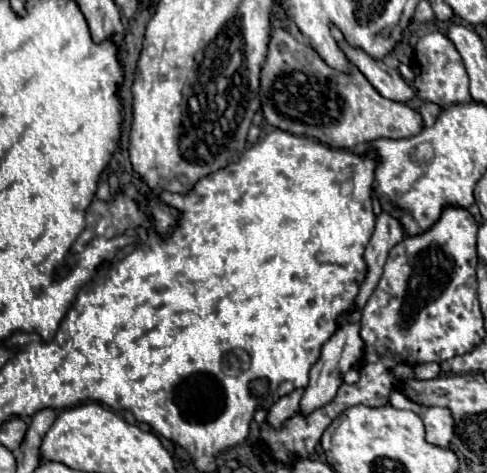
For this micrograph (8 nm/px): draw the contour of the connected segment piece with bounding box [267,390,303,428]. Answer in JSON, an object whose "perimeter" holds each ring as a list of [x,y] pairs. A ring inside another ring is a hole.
{"perimeter":[[[295,390],[283,398],[279,398],[279,402],[275,402],[269,410],[267,422],[275,428],[279,428],[287,418],[291,418],[297,410],[299,410],[299,400],[303,396],[303,390]]]}

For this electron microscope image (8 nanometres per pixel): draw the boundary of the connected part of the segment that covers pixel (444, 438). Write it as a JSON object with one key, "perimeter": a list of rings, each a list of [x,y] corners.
{"perimeter":[[[427,408],[423,414],[427,442],[447,448],[453,438],[453,416],[449,408]]]}

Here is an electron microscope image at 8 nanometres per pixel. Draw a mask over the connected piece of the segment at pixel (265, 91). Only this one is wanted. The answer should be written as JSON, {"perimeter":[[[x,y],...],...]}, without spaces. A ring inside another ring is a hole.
{"perimeter":[[[285,30],[271,32],[267,62],[261,72],[261,110],[271,126],[297,136],[317,138],[331,148],[353,148],[357,144],[367,144],[377,138],[409,138],[419,134],[423,128],[419,112],[411,110],[405,104],[383,98],[357,68],[351,74],[329,68],[309,44],[297,42]]]}

